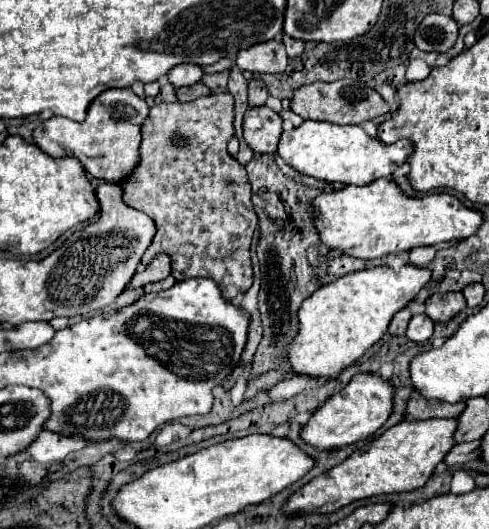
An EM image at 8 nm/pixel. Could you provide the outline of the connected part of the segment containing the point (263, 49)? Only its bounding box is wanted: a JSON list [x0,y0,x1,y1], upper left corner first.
[236,40,288,74]

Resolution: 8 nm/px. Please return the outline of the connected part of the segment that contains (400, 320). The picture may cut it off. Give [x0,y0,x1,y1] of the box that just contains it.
[388,308,412,336]

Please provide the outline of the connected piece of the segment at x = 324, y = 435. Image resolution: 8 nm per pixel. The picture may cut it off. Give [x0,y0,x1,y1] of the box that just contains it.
[302,372,396,448]

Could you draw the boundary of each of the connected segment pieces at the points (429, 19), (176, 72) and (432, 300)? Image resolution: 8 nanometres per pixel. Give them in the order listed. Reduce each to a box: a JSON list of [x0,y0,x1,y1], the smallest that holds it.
[[414,16,458,52],[168,64,204,88],[426,292,466,322]]

